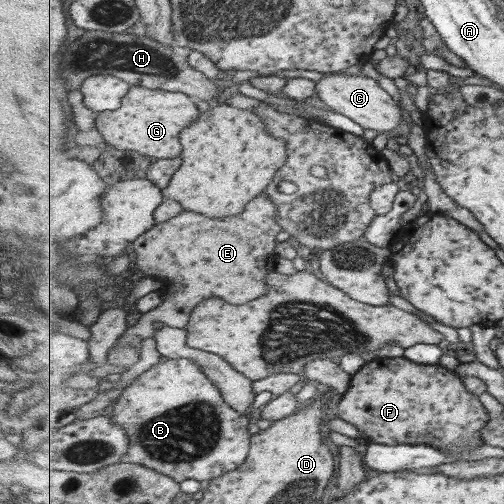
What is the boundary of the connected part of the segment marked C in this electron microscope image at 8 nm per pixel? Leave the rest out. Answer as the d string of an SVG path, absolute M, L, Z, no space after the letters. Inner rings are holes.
M345 72L328 73L316 82L316 92L322 102L363 129L375 130L377 133L389 132L395 130L403 122L397 101L393 100L393 96L387 90L383 90L379 82L373 78L345 74Z

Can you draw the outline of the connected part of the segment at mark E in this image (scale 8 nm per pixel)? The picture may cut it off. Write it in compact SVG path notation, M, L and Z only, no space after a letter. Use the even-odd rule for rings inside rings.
M259 196L247 206L247 212L243 216L211 220L197 212L183 212L173 220L157 224L145 235L141 235L132 244L138 268L145 275L175 284L177 289L169 297L164 295L161 306L151 312L141 313L138 321L119 338L119 347L134 346L154 336L153 322L186 329L195 306L205 298L219 296L223 300L231 300L231 304L247 304L270 291L266 278L274 270L277 255L278 243L274 236L283 230L282 225L275 222L278 208L269 198Z

